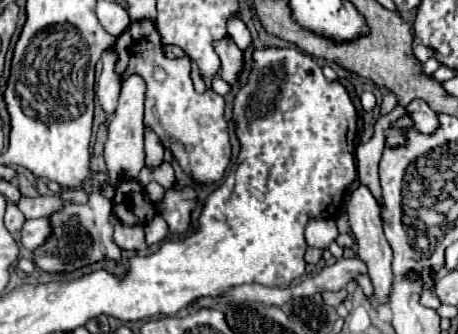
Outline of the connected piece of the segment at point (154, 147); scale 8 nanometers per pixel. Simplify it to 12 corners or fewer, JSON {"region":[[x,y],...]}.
{"region":[[145,127],[145,161],[163,161],[161,139]]}

